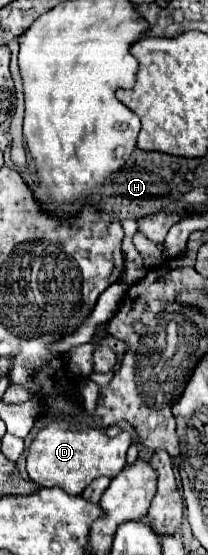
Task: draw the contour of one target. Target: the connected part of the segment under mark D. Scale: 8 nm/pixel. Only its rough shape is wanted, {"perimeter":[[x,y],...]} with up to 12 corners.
{"perimeter":[[58,419],[30,444],[26,470],[70,496],[126,466],[130,432]]}

